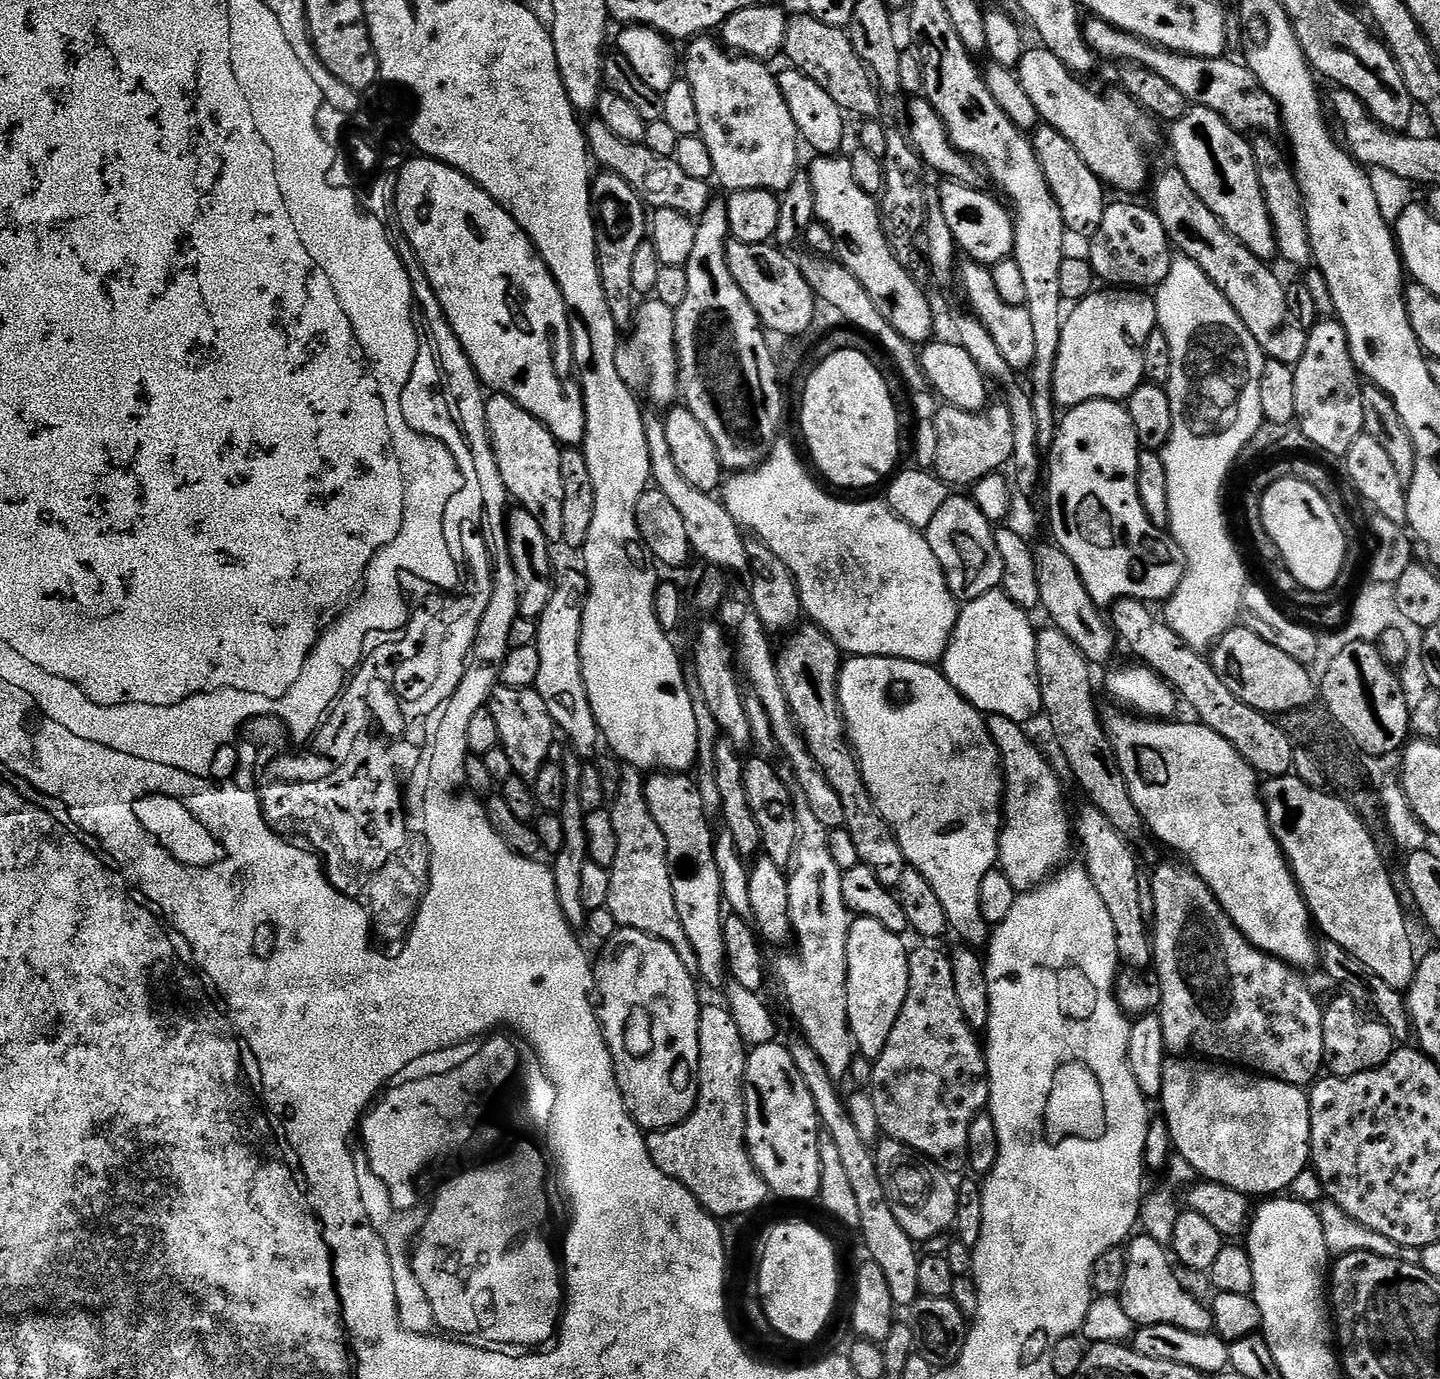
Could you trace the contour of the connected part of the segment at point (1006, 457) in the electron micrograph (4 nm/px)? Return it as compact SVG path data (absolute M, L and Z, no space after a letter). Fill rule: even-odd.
M951 406L941 409L932 420L938 434L938 458L934 472L945 484L975 486L982 478L997 475L1000 467L1011 461L1014 454L1014 422L1010 422L1008 407L994 409L992 420L980 412L967 412Z

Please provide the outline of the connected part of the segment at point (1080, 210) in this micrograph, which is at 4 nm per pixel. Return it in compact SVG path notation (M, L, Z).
M1040 126L1035 129L1031 137L1032 148L1036 151L1038 166L1042 166L1042 174L1058 202L1058 210L1062 210L1062 222L1069 233L1076 236L1090 238L1102 226L1102 214L1106 207L1104 192L1105 184L1097 178L1094 170L1082 162L1082 154L1058 134L1058 130L1047 126Z

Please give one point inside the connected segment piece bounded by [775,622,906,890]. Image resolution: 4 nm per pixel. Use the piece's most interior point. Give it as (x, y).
(808, 663)

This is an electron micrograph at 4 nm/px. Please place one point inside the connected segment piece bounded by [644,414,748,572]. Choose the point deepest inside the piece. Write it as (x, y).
(714, 536)

